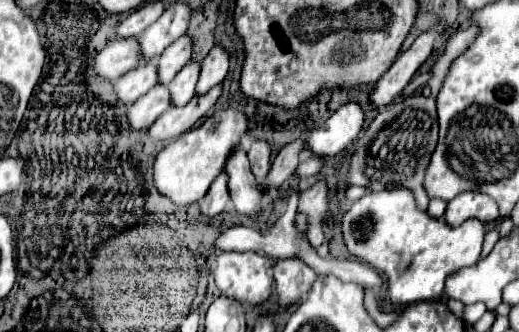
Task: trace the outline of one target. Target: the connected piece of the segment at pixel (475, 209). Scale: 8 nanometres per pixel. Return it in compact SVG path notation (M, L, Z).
M463 191L455 199L447 203L445 221L451 225L463 223L463 219L481 219L483 223L493 223L499 219L499 207L497 203L479 191Z

